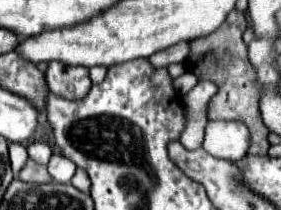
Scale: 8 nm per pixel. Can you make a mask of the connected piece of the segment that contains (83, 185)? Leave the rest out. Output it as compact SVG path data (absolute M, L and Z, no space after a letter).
M79 167L79 169L77 169L77 173L75 173L75 177L73 177L73 181L71 181L71 185L73 185L73 187L77 187L79 191L89 193L89 175Z

